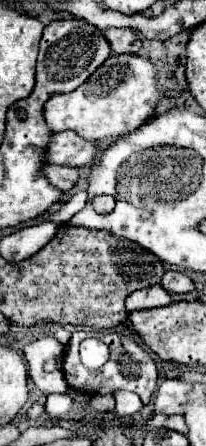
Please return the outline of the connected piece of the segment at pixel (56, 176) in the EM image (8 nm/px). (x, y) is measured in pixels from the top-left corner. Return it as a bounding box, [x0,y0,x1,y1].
[43,164,79,192]

